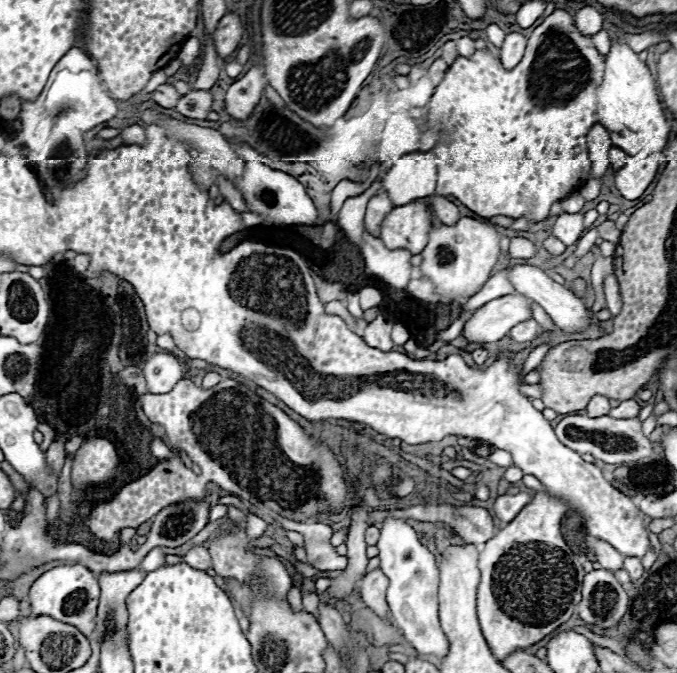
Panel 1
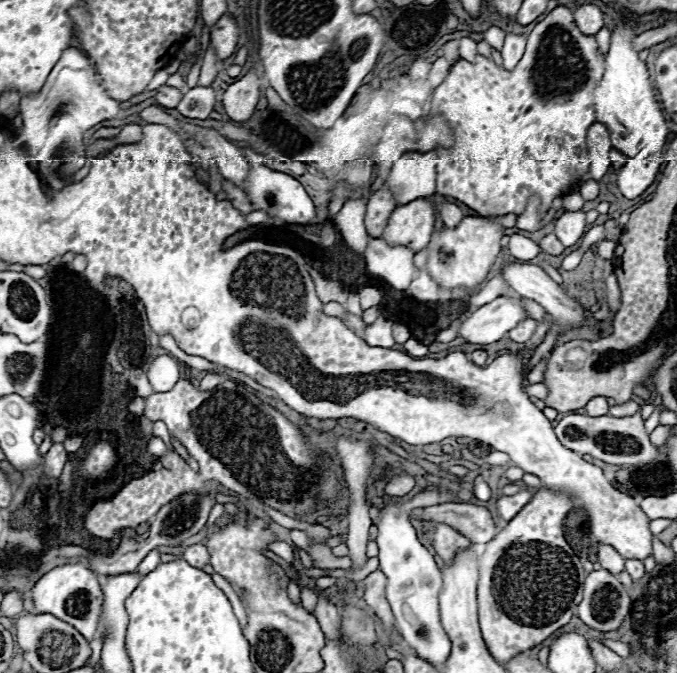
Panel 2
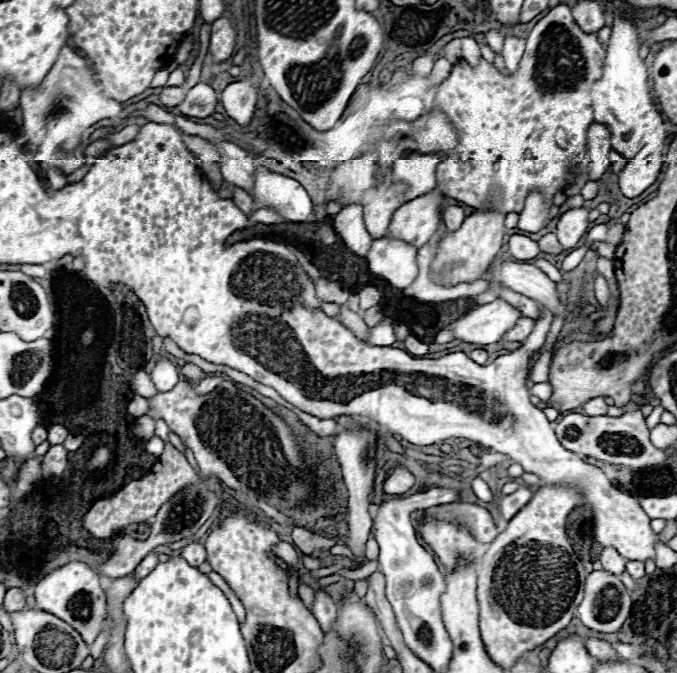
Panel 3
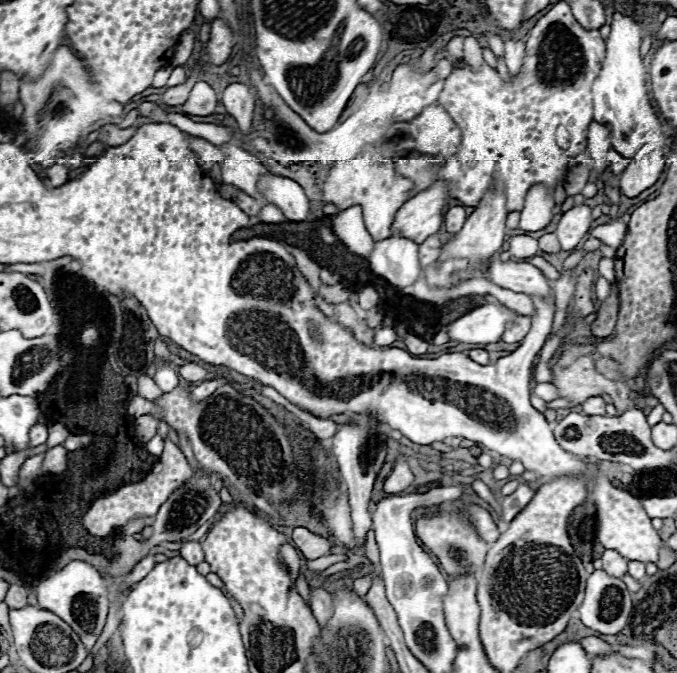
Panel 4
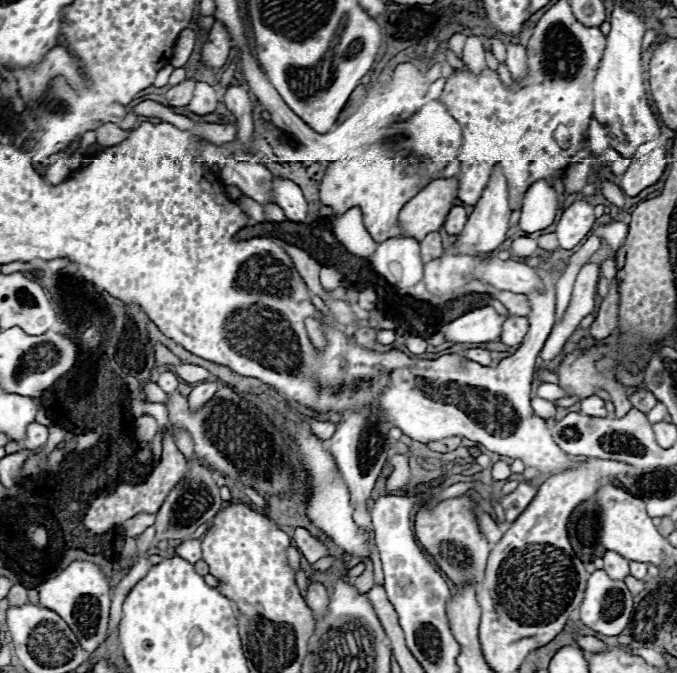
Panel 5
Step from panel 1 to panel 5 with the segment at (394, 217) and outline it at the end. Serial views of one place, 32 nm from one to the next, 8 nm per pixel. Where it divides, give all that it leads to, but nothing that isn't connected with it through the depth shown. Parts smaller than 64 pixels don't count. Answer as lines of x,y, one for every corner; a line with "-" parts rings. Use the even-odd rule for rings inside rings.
434,180
430,182
414,200
402,208
398,214
398,226
406,232
408,238
418,242
424,240
426,234
438,232
446,220
446,214
454,206
456,200
456,180

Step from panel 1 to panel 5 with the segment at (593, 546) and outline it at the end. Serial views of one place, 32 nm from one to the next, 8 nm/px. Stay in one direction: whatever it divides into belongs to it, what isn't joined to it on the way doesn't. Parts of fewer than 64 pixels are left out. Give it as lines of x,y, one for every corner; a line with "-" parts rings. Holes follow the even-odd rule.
606,550
606,554
604,554
602,560
604,560
604,570
608,572
610,578
614,578
614,580
624,580
624,578
628,576
628,560
626,560
626,558
618,556
616,552

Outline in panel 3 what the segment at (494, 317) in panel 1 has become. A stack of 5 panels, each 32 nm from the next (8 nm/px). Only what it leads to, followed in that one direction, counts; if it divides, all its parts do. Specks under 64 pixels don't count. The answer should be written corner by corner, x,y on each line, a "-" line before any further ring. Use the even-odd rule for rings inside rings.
494,300
478,306
454,324
454,336
468,344
498,342
524,314
506,300

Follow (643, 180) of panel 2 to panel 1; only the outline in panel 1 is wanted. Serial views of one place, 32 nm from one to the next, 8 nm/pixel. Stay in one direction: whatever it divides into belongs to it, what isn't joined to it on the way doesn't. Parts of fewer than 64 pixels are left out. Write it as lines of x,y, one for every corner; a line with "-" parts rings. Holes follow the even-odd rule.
630,156
628,162
622,168
618,168
614,186
626,200
636,200
652,184
656,172
658,172
658,156
648,156
644,160
636,160
634,156

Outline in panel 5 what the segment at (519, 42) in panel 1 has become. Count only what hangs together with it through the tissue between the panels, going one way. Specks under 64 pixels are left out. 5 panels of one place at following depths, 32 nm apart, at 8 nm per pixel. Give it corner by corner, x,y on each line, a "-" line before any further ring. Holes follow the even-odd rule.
516,42
506,44
506,66
514,80
522,78
522,74
526,72
526,48
522,44

